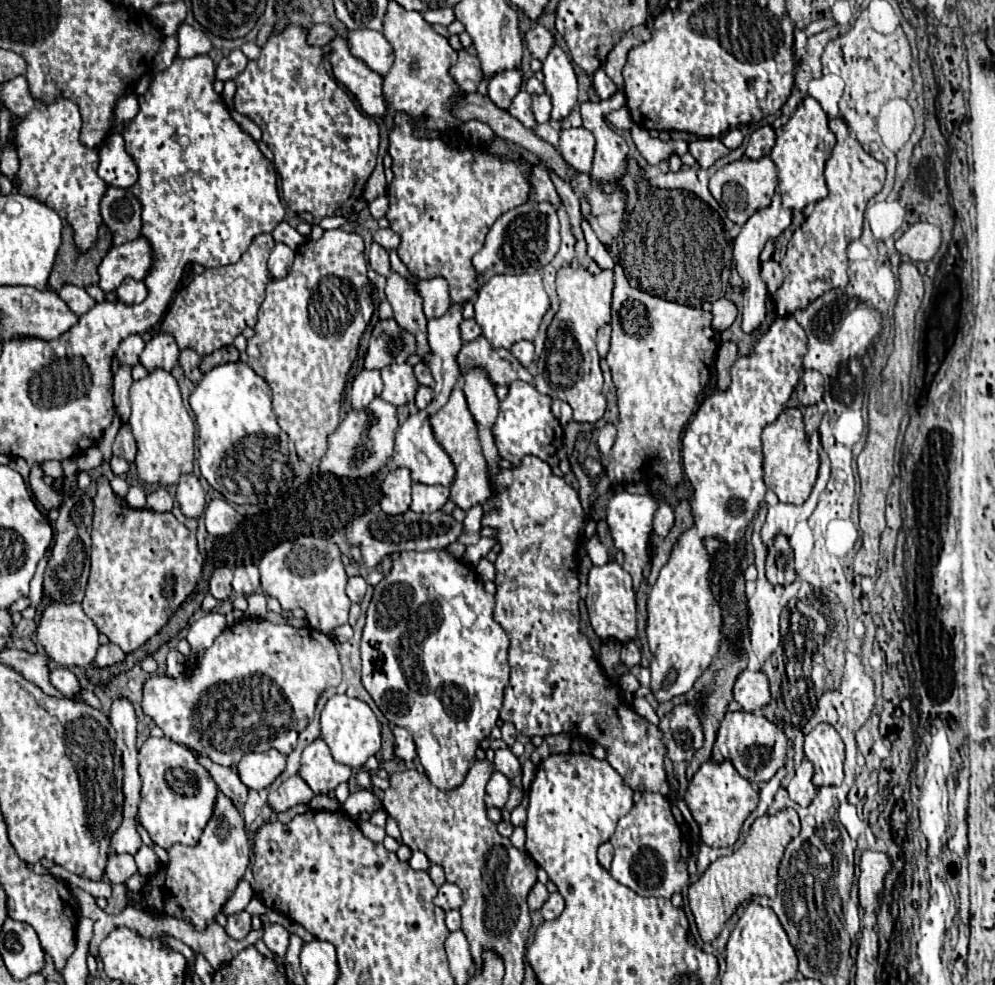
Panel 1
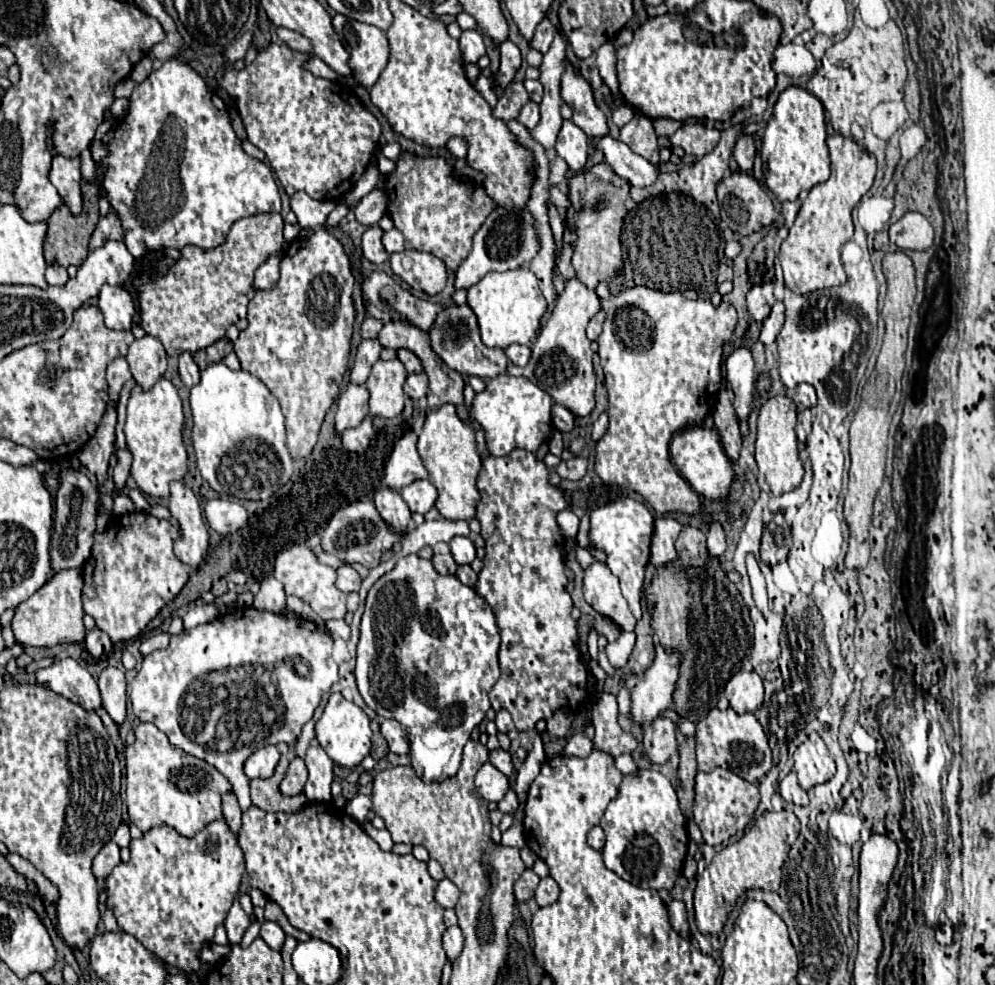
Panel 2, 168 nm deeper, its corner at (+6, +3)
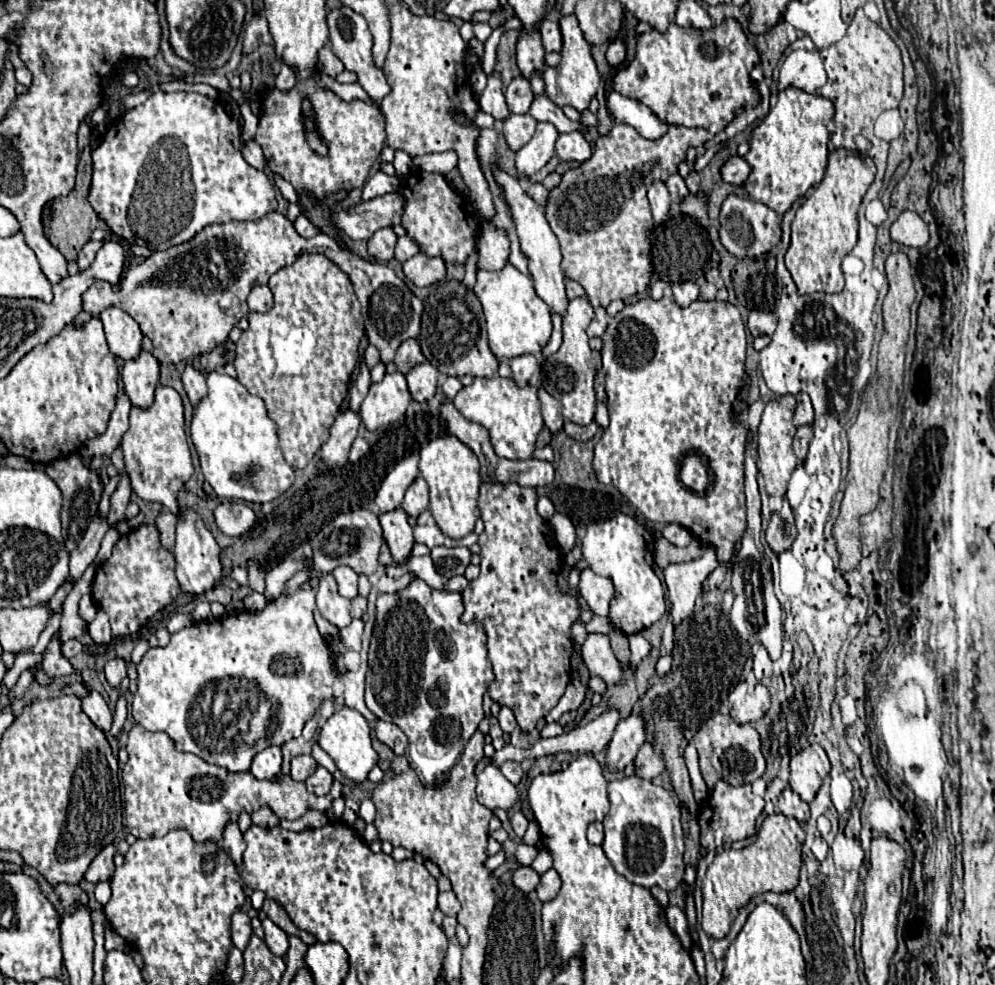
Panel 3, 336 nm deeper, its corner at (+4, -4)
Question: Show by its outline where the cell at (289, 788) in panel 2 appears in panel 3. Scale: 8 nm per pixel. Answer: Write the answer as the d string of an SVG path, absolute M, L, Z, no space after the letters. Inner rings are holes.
M311 754L295 756L295 758L291 760L291 776L293 776L293 780L303 782L303 780L307 780L307 776L311 776L311 774L317 770L317 766L319 766L319 764L313 760Z

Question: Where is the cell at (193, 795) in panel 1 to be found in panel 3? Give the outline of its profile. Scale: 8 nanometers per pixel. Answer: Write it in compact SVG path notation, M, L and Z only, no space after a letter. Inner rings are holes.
M135 724L129 730L127 754L129 760L121 772L121 778L125 782L125 822L129 826L129 832L137 838L159 838L165 836L169 830L185 828L189 830L195 842L207 842L207 840L221 842L227 822L229 820L237 822L237 816L241 812L253 814L259 808L271 808L279 820L283 818L297 820L311 808L319 812L327 812L331 808L331 802L342 797L342 785L337 780L334 780L327 795L315 796L307 792L305 782L295 782L289 774L281 774L273 780L257 780L251 772L229 772L221 766L205 762L195 754L179 752L175 748L175 742L165 732L149 732L139 724Z

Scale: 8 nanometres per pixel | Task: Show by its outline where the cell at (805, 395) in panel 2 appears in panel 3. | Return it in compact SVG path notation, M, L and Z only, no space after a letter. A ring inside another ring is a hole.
M805 392L797 394L797 408L795 408L795 416L793 416L793 424L795 426L803 426L803 424L811 424L813 422L813 406L811 400Z

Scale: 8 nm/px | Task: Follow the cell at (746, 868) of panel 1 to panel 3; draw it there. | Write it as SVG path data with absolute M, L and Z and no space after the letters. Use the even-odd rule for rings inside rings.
M771 814L763 820L757 840L741 850L725 850L715 856L706 871L701 890L703 897L701 927L711 938L725 938L741 906L763 892L789 892L799 884L801 846L806 833L795 819ZM721 896L721 898L719 898ZM725 902L727 904L725 904ZM729 906L729 908L727 908Z

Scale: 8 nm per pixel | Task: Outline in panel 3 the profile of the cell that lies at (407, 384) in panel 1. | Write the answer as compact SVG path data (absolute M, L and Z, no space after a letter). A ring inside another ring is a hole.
M401 372L385 374L379 384L371 384L361 404L361 422L367 430L379 430L399 420L411 402L407 380Z

